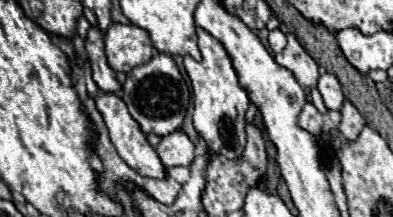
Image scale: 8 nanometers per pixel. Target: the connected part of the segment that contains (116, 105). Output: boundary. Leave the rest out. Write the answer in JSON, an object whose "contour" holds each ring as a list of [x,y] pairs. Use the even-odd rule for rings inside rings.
{"contour":[[[99,93],[97,95],[97,109],[101,111],[101,115],[105,119],[105,125],[109,129],[109,137],[111,137],[119,157],[131,169],[135,169],[143,177],[153,177],[153,179],[163,179],[163,177],[169,175],[169,169],[161,163],[157,151],[149,145],[145,133],[141,133],[141,127],[137,125],[137,121],[133,121],[133,117],[129,115],[129,109],[125,109],[125,103],[121,101],[121,97],[117,97],[113,93]]]}

